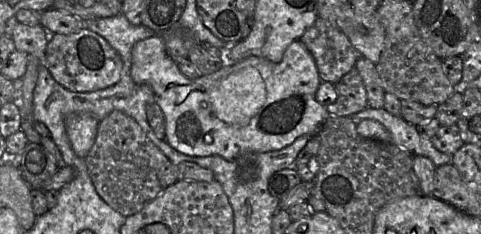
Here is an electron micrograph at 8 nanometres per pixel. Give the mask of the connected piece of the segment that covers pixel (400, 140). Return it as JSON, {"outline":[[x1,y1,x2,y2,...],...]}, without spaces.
{"outline":[[384,108,366,109,352,114,350,117,355,124,363,119,372,119,380,122,390,132,391,144,411,152,413,155,428,157,436,167,452,163,453,155,448,155,437,150,431,139,422,136,415,126,409,124,401,117,393,116]]}

